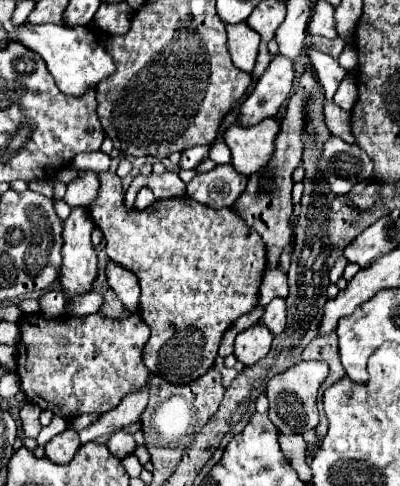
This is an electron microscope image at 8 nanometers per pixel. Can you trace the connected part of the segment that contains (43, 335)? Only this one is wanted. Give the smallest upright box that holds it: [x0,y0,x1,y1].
[17,314,149,418]

